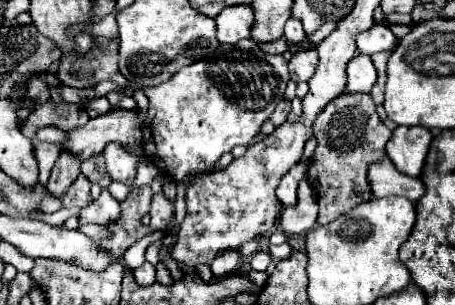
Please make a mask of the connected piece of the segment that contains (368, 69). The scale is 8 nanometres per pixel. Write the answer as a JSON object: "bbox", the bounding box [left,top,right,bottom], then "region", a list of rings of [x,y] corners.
{"bbox":[344,54,378,94],"region":[[[358,54],[354,56],[350,62],[348,62],[348,84],[344,88],[346,94],[352,94],[352,92],[370,92],[376,78],[378,78],[378,72],[372,64],[372,58],[366,56],[366,54]]]}

